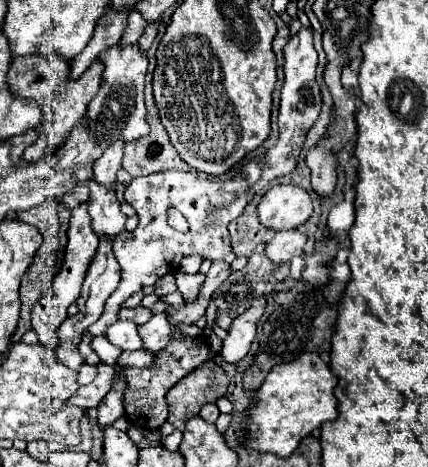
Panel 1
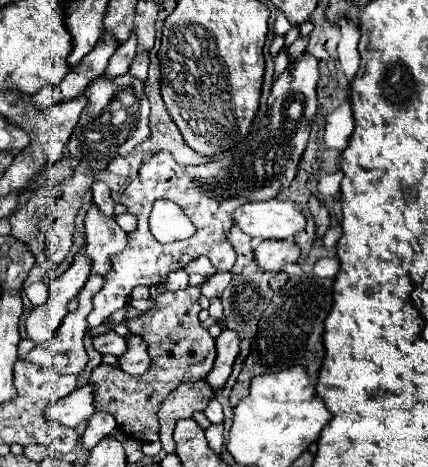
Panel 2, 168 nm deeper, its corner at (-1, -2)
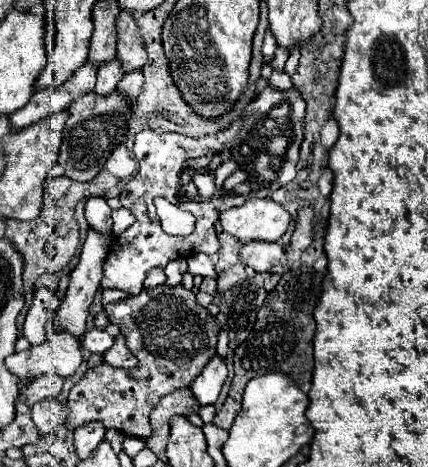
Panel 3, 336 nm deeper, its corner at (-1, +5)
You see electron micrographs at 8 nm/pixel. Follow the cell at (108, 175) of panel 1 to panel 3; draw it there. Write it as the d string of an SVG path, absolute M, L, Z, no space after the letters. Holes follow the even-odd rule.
M104 197L86 199L84 217L86 217L90 229L94 229L96 233L102 233L102 235L112 233L112 217L110 217L110 213L112 213L112 209L108 207Z

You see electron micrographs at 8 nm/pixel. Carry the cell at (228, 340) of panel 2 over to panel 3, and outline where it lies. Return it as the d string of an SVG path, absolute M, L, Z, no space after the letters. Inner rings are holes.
M214 355L210 365L206 365L206 369L190 385L198 405L202 405L202 407L212 405L218 399L224 381L226 381L226 363L224 363L224 359Z

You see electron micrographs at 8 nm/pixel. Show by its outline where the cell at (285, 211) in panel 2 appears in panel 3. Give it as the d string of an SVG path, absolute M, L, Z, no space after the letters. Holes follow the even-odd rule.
M250 199L240 207L220 215L220 225L240 243L248 241L278 241L290 223L290 213L272 199Z

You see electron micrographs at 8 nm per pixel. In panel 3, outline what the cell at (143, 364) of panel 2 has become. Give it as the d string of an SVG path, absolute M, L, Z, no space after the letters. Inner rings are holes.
M116 335L114 345L104 353L104 363L112 365L112 367L130 369L130 367L136 367L138 365L138 359L128 351L126 339L122 335Z

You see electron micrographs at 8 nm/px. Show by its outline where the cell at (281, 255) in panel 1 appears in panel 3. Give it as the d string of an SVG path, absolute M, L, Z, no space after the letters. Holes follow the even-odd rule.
M252 241L252 243L244 243L238 255L240 261L246 267L252 267L256 273L268 273L272 267L284 261L284 247L280 247L278 243Z

